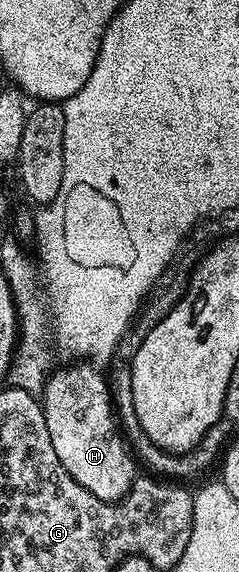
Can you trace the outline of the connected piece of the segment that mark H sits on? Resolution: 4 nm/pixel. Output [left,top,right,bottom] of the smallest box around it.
[43,363,135,501]

